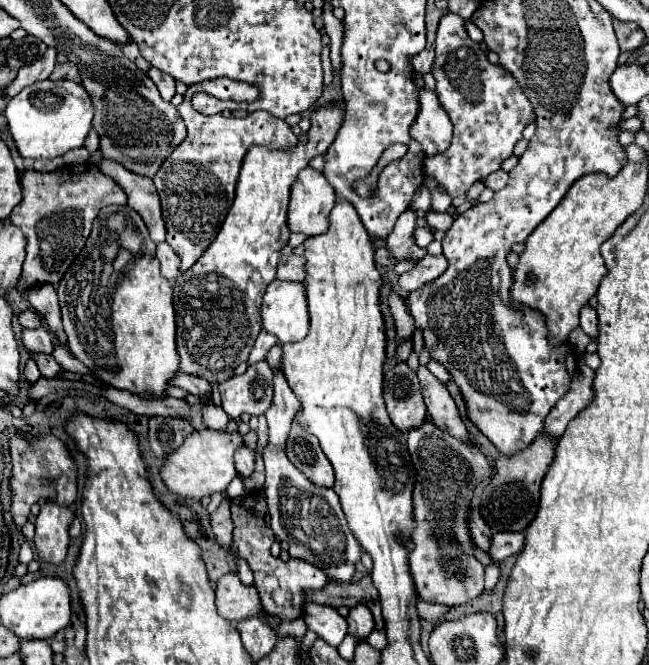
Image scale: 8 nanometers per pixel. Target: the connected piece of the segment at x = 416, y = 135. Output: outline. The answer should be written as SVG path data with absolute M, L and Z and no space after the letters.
M421 87L419 89L419 113L411 125L411 137L423 147L427 155L441 153L451 145L453 125L441 107L437 93Z

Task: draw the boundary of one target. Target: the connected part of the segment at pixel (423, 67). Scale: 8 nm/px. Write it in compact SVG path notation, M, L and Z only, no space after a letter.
M425 49L413 57L413 69L417 73L431 71L431 65L433 65L433 51L429 51L429 49Z

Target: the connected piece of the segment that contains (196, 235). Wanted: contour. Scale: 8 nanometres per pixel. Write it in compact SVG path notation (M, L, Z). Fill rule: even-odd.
M191 85L183 95L183 103L177 107L189 131L187 139L167 157L153 177L167 225L167 243L179 255L181 271L187 271L215 241L229 205L233 203L237 173L249 147L261 145L267 149L293 149L297 145L297 137L291 133L291 127L277 117L265 111L253 111L245 119L223 115L207 117L191 107L189 99L193 93L195 89Z

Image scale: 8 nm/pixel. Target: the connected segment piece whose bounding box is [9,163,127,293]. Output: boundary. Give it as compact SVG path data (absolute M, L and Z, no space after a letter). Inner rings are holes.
M71 165L55 173L25 171L21 177L23 201L13 209L11 223L17 225L27 237L27 257L23 263L21 281L17 281L17 291L29 291L39 285L53 285L61 281L69 265L75 261L77 253L83 249L91 223L103 205L125 205L125 191L107 175L103 175L97 165Z

